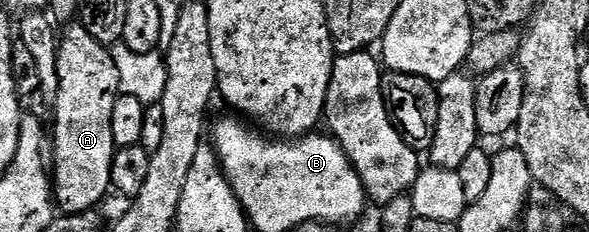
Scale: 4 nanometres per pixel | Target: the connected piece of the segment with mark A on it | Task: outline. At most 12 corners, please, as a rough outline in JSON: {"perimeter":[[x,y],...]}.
{"perimeter":[[70,23],[51,108],[56,207],[96,209],[110,191],[110,49]]}

